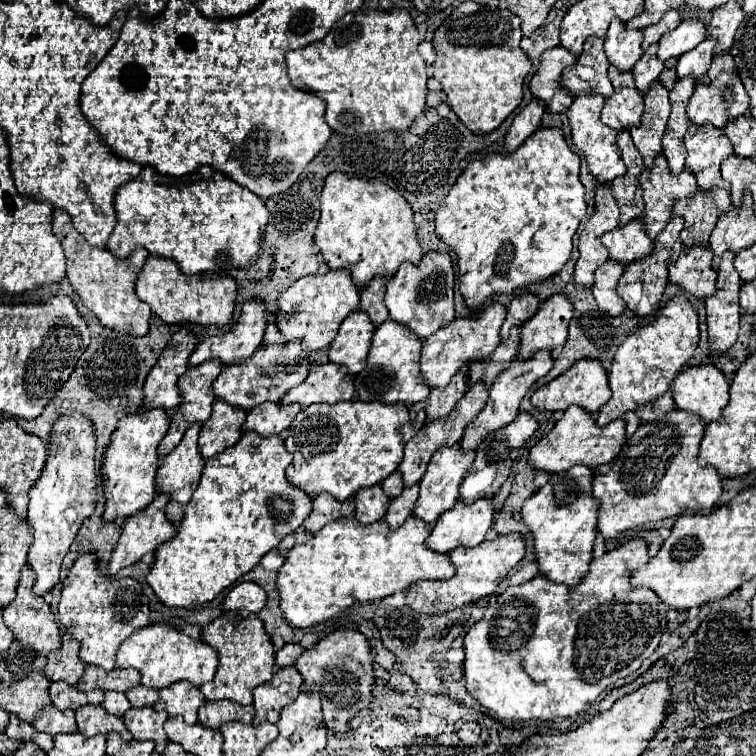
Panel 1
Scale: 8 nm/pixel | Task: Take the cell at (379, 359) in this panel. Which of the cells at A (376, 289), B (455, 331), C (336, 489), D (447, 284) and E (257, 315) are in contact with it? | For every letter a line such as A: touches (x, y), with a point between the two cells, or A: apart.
A: touches (382, 322)
B: touches (419, 368)
C: touches (380, 402)
D: touches (405, 327)
E: apart

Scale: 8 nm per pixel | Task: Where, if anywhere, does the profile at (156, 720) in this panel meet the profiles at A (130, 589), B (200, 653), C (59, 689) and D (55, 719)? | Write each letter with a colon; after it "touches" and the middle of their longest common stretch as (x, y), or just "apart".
A: apart
B: apart
C: apart
D: apart

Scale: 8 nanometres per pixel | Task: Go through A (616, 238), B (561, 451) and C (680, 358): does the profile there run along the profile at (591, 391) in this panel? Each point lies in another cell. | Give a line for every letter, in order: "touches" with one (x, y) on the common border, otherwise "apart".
A: apart
B: touches (580, 407)
C: touches (610, 391)

